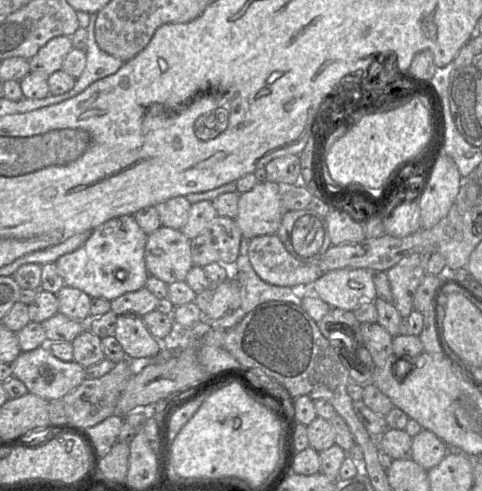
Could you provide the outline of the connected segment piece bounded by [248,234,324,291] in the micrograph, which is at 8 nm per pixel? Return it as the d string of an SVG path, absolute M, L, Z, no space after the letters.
M276 234L256 236L250 240L248 257L256 274L265 282L282 287L290 287L297 290L309 291L309 287L324 272L318 262L304 263L295 259L285 248Z

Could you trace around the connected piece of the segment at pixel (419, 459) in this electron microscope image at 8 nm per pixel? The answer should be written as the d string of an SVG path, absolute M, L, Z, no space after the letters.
M423 429L412 438L412 460L426 471L437 466L450 447L433 432Z

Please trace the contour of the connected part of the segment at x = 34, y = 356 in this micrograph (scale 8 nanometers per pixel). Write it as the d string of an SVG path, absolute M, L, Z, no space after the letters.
M48 345L22 351L11 367L13 376L21 380L30 393L49 401L62 399L86 378L83 366L74 360L60 360Z

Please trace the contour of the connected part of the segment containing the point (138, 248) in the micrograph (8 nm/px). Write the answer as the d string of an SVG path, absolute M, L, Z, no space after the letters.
M132 215L112 218L94 229L81 247L62 255L55 264L65 285L81 290L91 298L112 301L145 287L149 276L144 257L147 235Z

